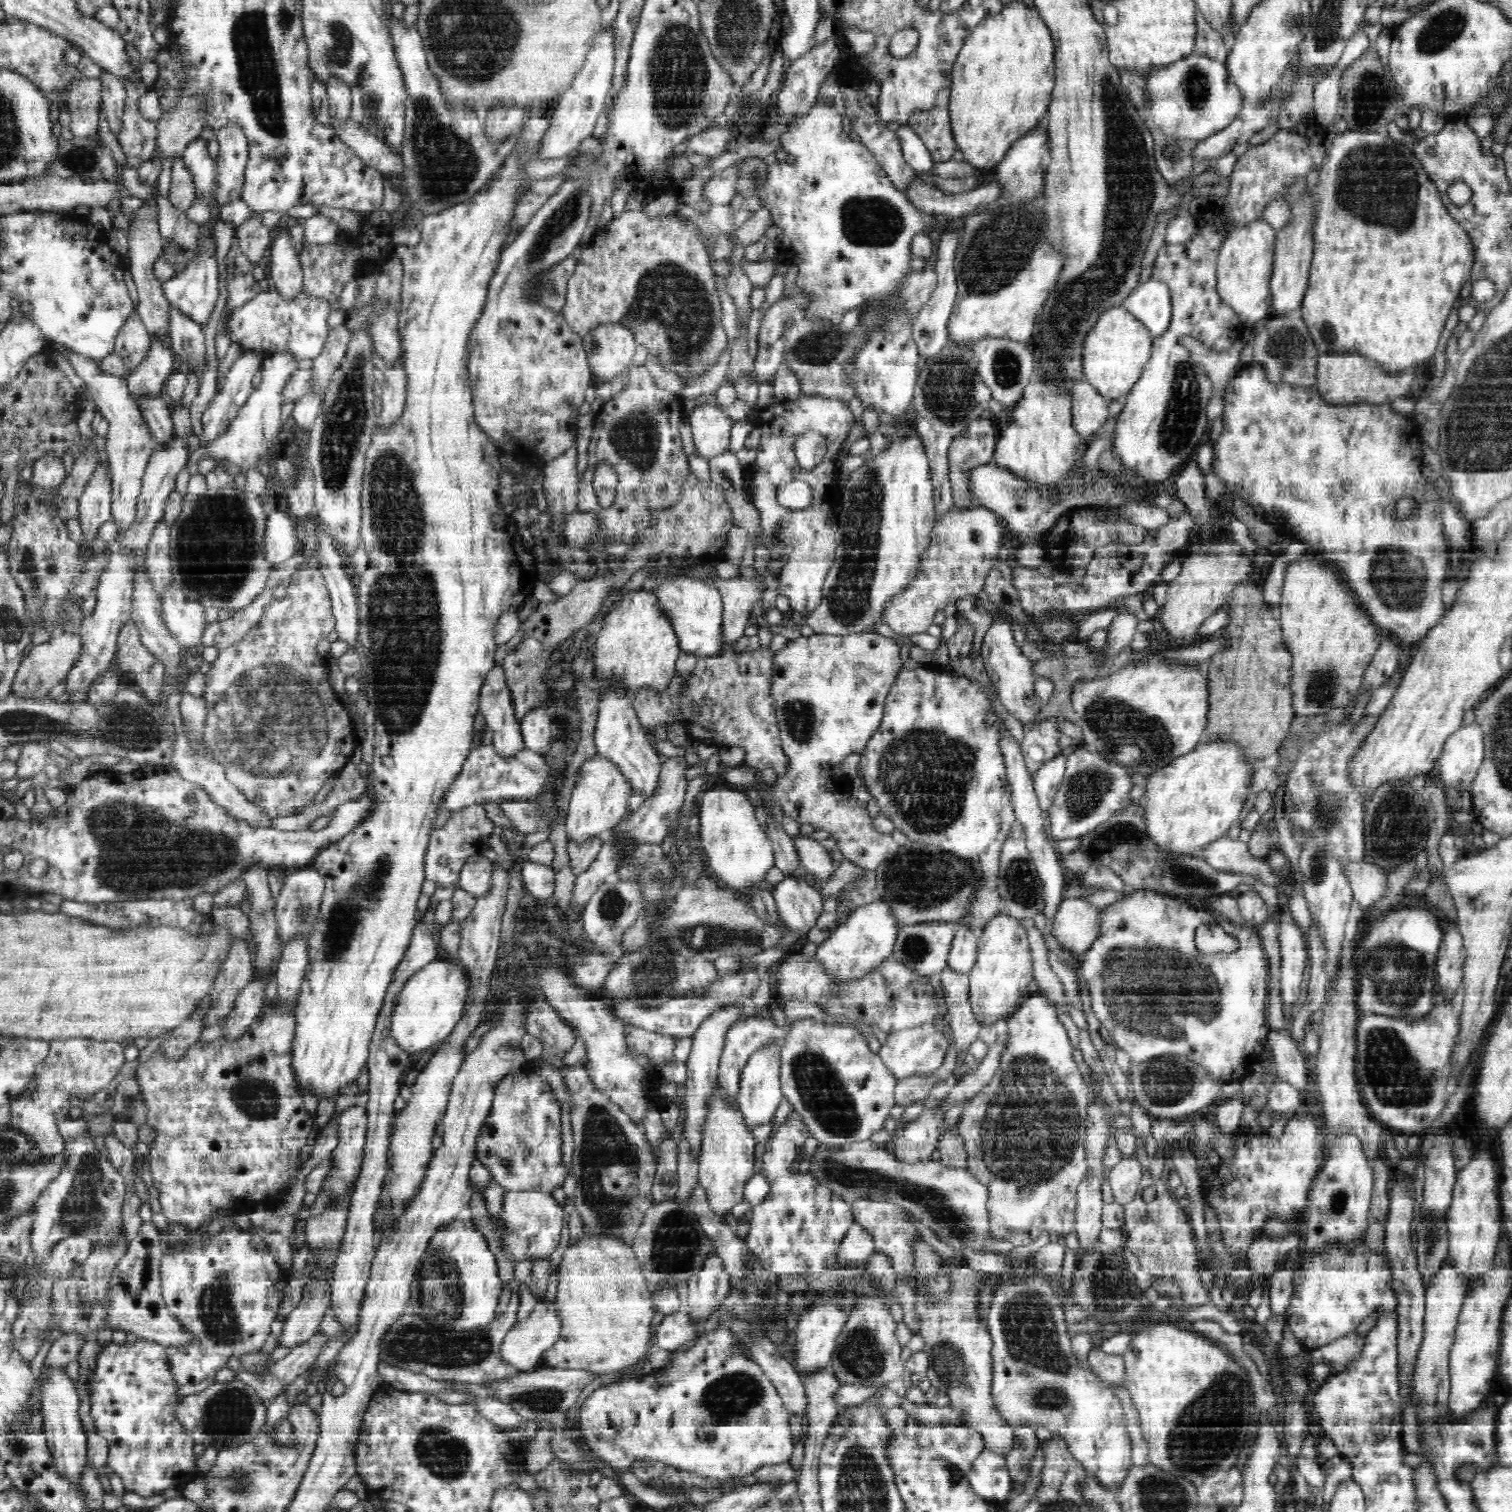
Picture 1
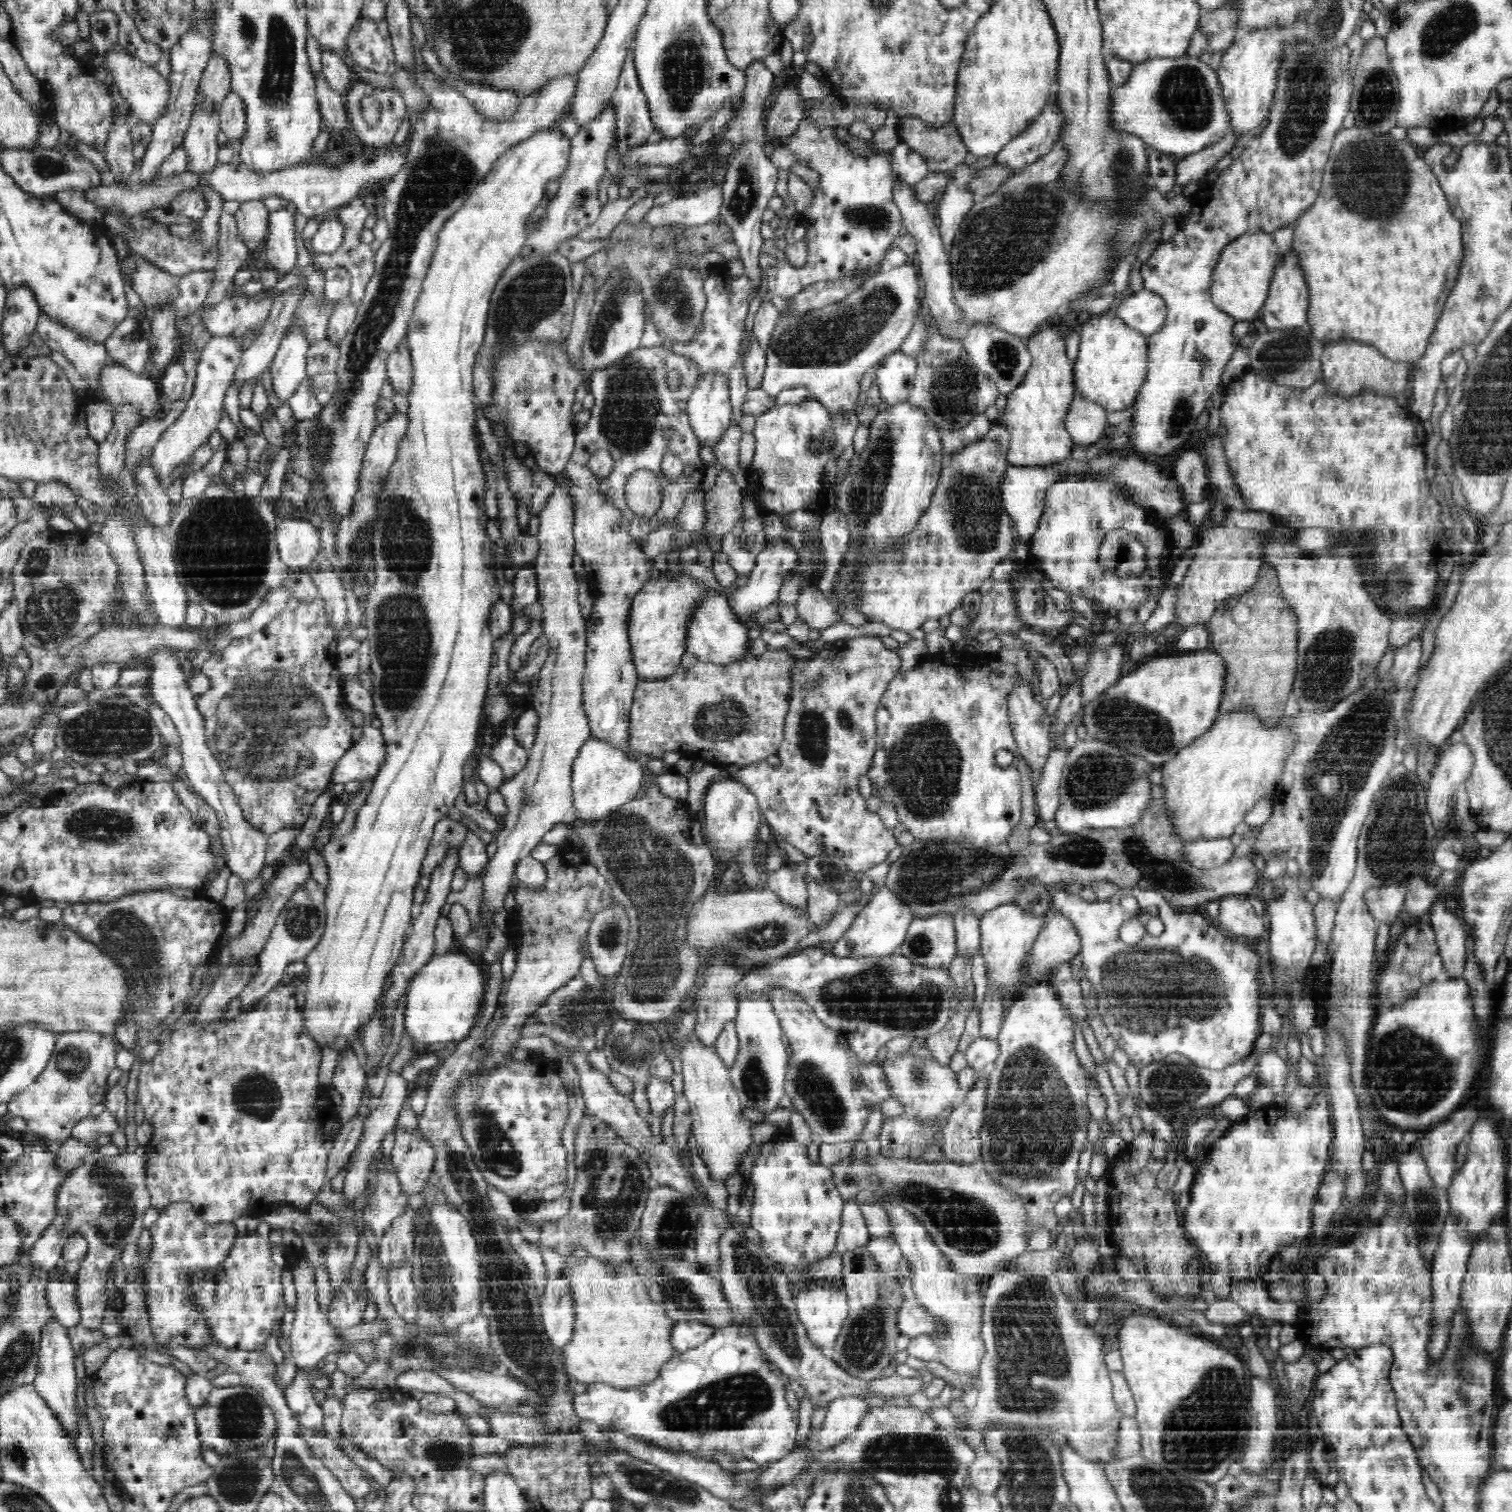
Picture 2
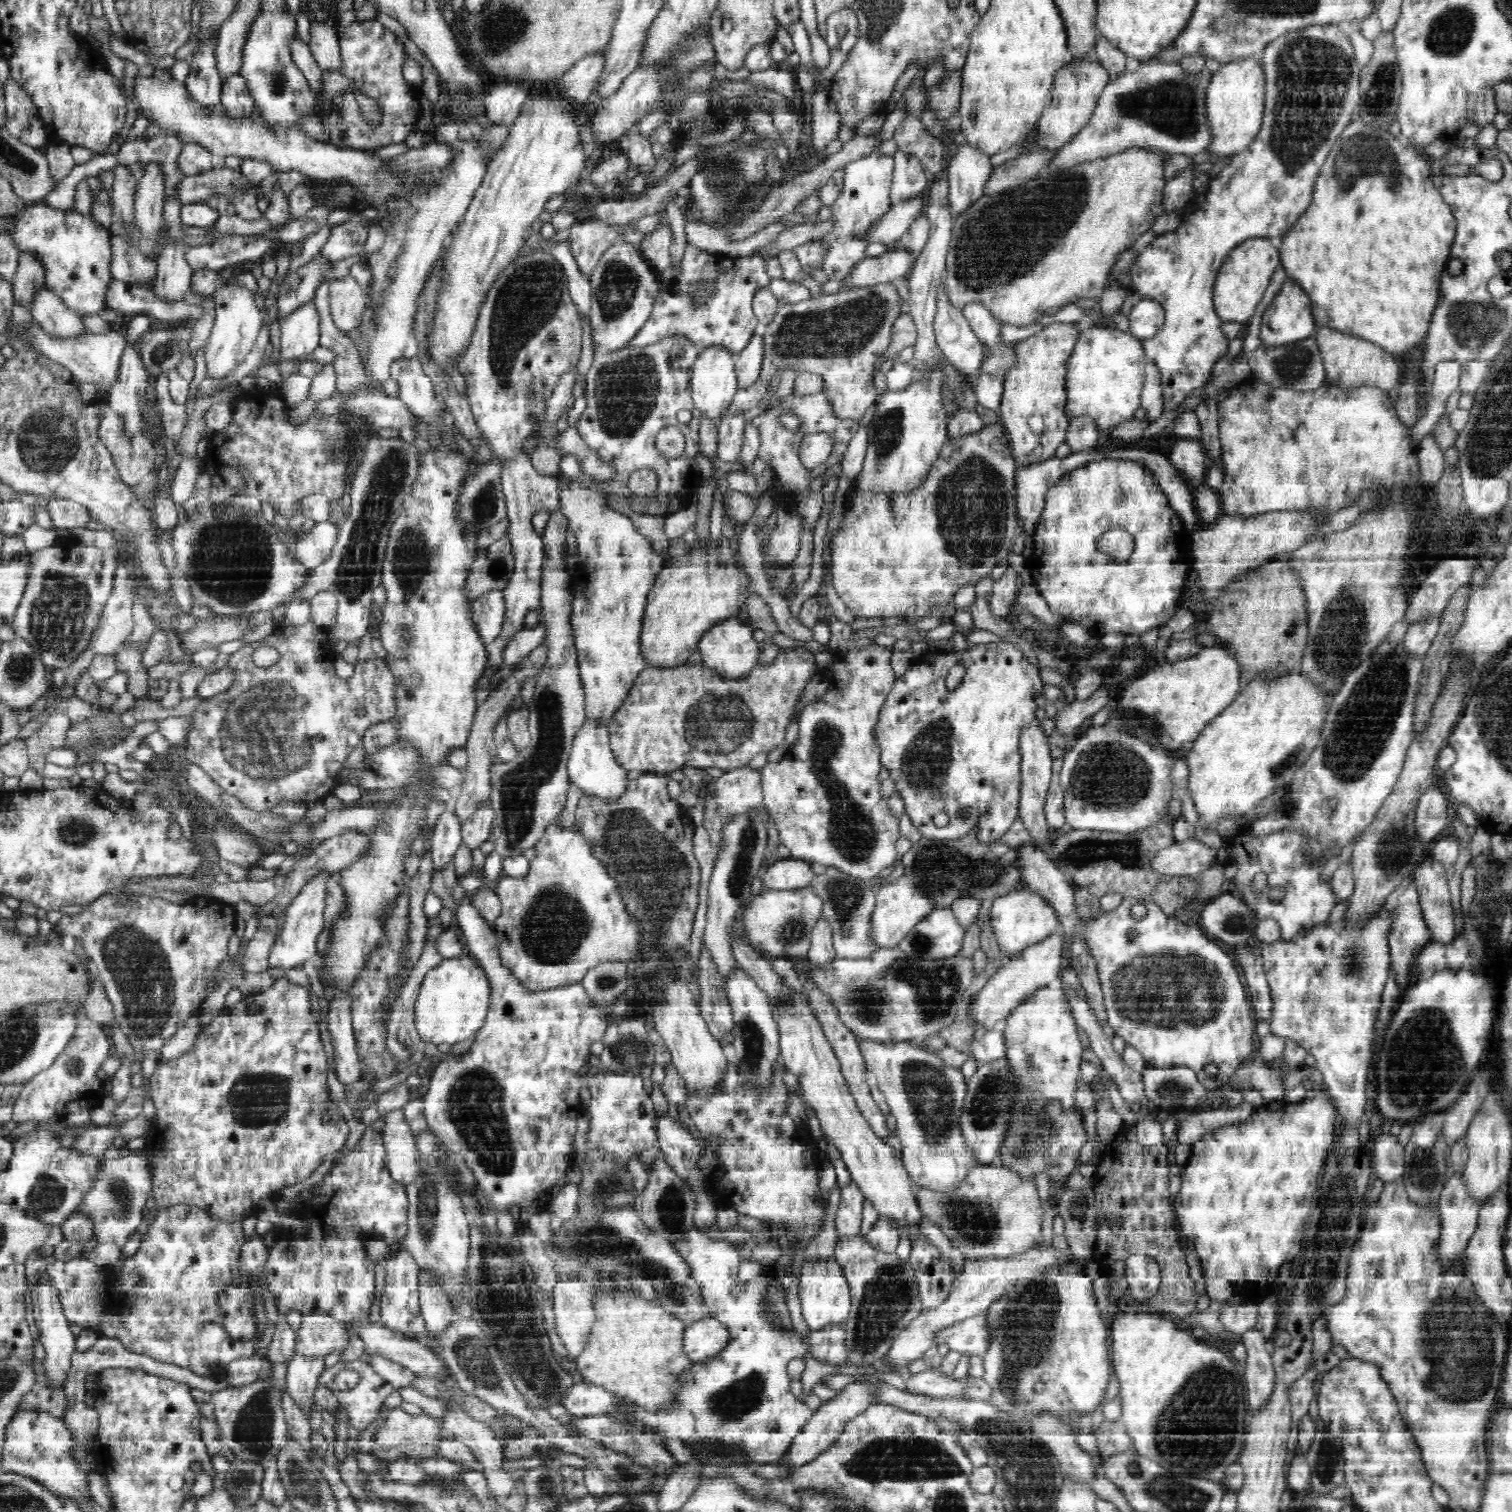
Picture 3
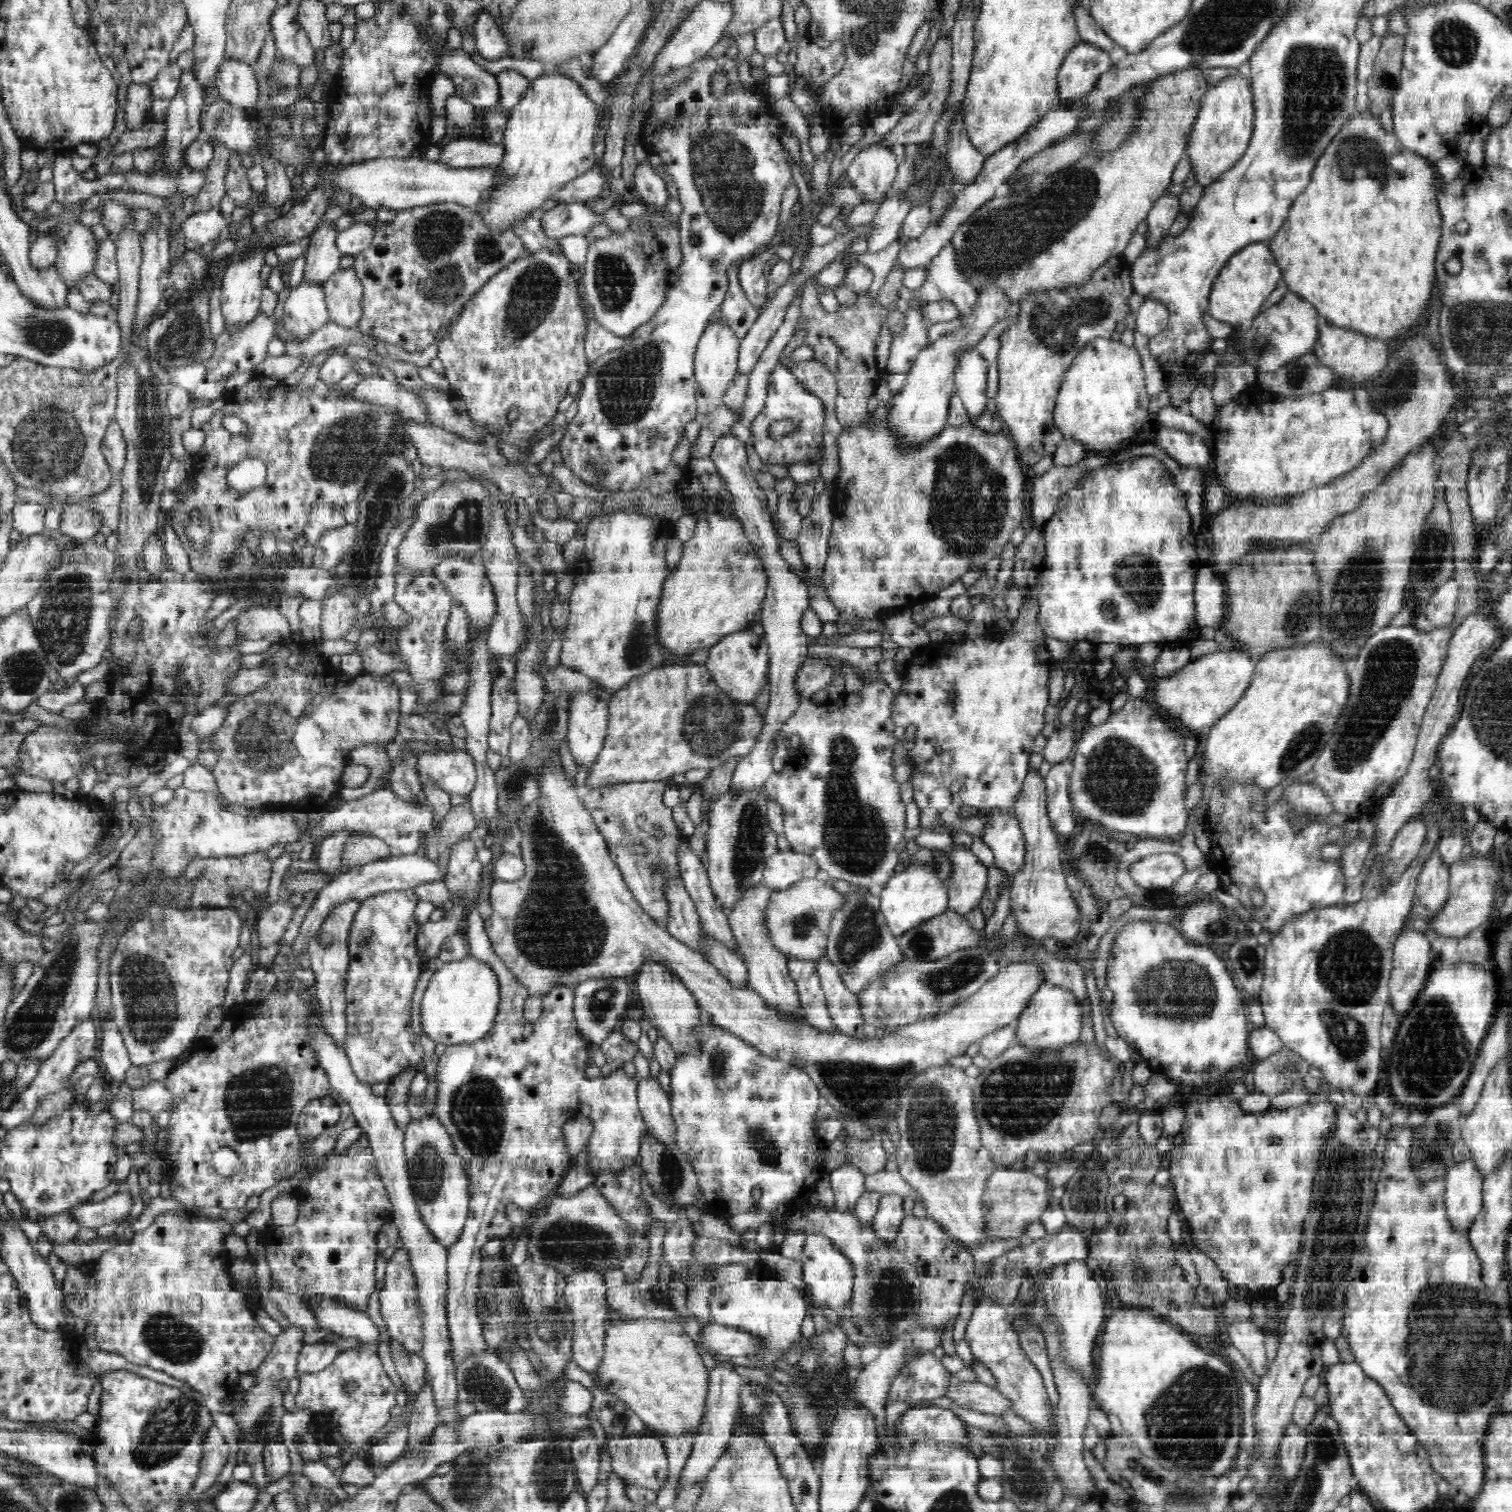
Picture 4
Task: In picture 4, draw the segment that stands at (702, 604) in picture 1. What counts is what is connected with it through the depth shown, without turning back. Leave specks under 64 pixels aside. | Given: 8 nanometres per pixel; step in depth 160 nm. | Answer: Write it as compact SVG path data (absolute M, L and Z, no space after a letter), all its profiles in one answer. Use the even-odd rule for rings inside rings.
M751 628L726 634L710 647L709 657L705 663L711 677L726 695L734 702L752 703L766 684L769 674L769 648L765 638Z

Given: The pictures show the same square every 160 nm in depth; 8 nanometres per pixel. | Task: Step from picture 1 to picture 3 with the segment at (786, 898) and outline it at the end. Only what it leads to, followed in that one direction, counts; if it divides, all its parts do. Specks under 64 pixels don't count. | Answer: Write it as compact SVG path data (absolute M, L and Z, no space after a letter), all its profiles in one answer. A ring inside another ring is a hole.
M792 857L776 860L761 875L763 888L772 890L805 889L815 877L808 861Z

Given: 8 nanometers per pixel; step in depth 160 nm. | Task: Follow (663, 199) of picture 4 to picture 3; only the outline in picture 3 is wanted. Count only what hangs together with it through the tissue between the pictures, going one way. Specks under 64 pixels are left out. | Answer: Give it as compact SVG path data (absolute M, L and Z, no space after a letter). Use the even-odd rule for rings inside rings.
M638 124L628 128L618 141L622 150L627 153L632 172L650 175L656 164L654 152L648 138L640 135Z

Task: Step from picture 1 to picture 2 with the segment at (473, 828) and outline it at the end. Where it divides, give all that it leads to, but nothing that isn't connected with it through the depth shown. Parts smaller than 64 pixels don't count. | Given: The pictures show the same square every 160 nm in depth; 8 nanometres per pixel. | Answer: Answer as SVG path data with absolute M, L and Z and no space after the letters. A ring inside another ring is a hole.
M444 817L442 821L438 821L433 830L433 838L430 841L425 860L422 861L421 876L430 877L435 866L442 860L450 847L461 847L466 835L468 827L461 822Z

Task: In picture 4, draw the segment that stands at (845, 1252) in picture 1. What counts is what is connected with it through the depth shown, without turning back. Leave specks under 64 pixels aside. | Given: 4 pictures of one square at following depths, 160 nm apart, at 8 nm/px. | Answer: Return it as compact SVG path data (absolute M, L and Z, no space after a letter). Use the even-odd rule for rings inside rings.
M851 1165L838 1167L829 1175L835 1195L835 1208L847 1214L854 1214L856 1203L866 1193L865 1175Z

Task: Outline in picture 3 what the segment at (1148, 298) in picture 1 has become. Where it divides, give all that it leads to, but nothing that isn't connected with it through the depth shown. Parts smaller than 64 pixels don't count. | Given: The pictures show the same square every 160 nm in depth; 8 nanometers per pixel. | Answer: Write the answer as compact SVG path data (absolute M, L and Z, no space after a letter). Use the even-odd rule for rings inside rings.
M1144 298L1132 307L1128 319L1129 332L1140 340L1146 340L1158 334L1165 322L1165 312L1161 303Z

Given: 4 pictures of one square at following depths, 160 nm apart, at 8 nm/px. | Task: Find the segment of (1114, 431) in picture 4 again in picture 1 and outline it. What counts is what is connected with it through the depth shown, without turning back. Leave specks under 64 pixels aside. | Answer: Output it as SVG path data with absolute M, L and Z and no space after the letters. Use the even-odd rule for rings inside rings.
M1119 305L1105 310L1086 336L1082 349L1084 379L1106 398L1123 400L1138 382L1145 364L1150 360L1154 339L1148 329L1125 307Z

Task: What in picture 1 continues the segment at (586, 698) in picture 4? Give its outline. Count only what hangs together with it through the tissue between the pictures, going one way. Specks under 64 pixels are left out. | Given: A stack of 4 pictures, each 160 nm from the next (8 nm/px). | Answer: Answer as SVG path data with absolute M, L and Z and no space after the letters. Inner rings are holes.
M595 755L581 766L579 779L575 782L570 798L565 826L568 840L583 843L591 836L605 836L616 827L629 813L629 799L633 792L630 782L616 765L606 758Z

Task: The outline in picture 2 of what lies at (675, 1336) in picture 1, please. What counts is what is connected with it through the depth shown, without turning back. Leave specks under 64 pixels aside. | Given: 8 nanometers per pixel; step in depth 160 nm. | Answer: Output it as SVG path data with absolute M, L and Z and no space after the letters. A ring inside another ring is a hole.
M696 1320L676 1321L670 1334L670 1342L676 1354L682 1354L682 1352L706 1342L714 1334L715 1329L713 1326Z

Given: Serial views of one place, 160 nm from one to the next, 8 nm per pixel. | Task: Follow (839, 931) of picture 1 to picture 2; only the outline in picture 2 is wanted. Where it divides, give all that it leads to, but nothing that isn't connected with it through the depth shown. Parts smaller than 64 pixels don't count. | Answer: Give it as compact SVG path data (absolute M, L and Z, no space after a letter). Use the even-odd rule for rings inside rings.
M883 886L871 896L869 903L857 914L844 935L826 948L838 958L886 957L897 952L903 944L908 926L913 920L914 913L910 912L906 903L892 889Z

